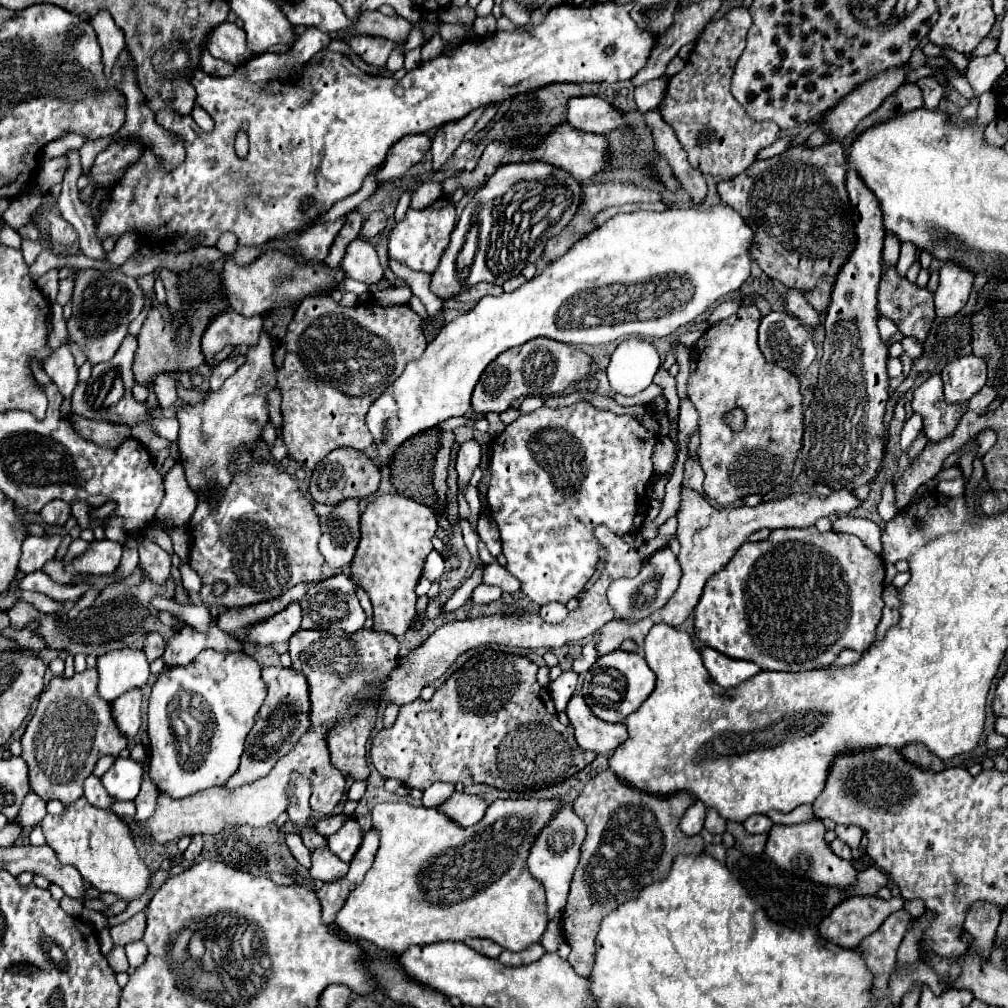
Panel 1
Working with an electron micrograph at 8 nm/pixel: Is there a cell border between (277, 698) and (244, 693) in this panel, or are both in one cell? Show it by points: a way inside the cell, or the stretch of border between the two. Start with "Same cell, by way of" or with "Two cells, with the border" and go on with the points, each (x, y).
Two cells, with the border (244, 749), (245, 740), (251, 728), (253, 728), (255, 716), (258, 714), (259, 708), (263, 705), (268, 694), (267, 685), (262, 677), (262, 669)

